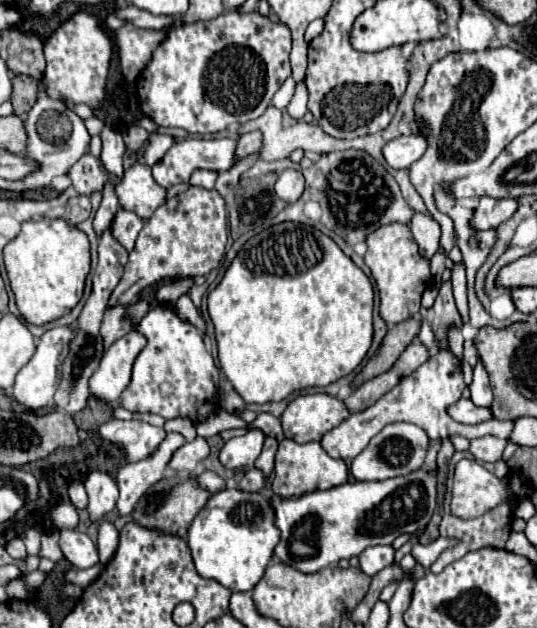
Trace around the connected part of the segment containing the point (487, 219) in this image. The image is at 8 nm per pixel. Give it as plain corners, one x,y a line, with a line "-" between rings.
480,198
478,206
474,208
474,214
470,218
472,230
490,230
498,228
502,222
506,222
514,212
518,204
512,198
506,200
496,200
496,198

